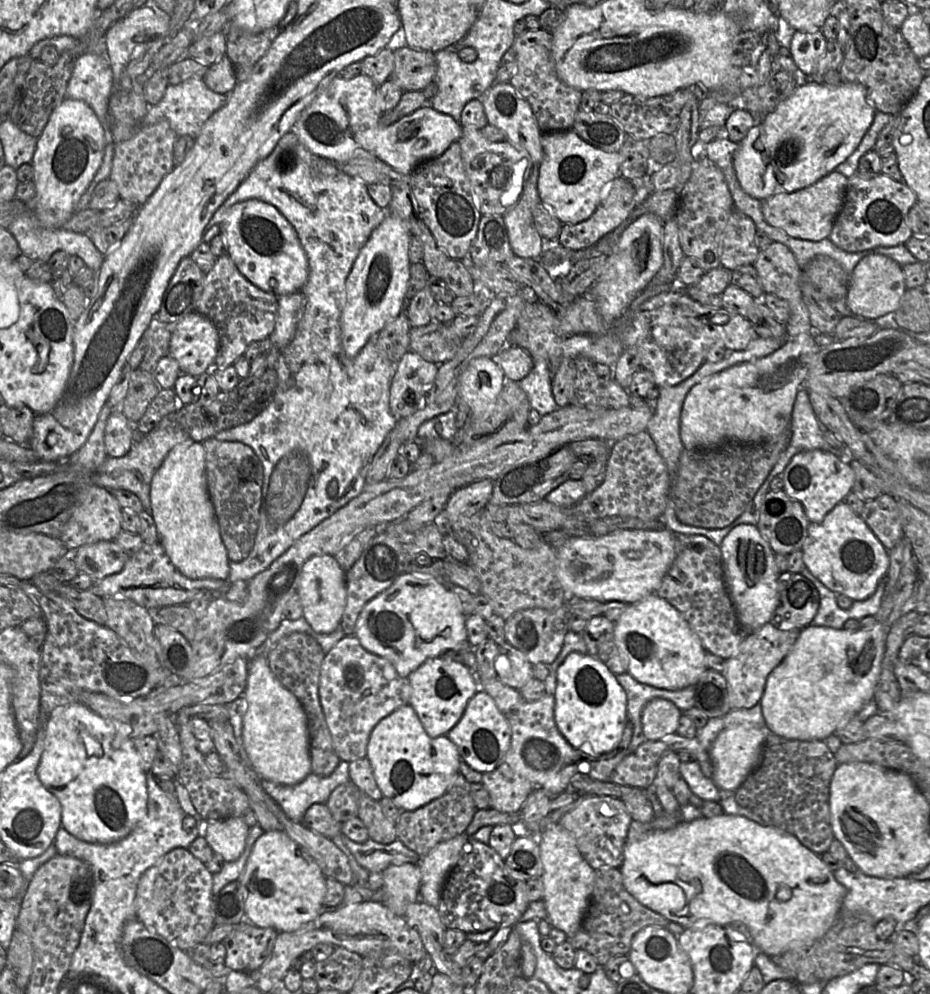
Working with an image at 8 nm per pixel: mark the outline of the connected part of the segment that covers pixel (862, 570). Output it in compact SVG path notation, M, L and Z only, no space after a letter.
M844 501L838 503L822 522L809 524L801 551L805 566L815 577L831 591L853 601L869 598L888 573L888 550Z

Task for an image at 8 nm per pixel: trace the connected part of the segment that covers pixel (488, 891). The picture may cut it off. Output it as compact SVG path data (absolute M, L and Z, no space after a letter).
M470 838L446 879L437 910L447 929L470 933L513 927L529 903L526 881L513 877L504 859L492 847Z

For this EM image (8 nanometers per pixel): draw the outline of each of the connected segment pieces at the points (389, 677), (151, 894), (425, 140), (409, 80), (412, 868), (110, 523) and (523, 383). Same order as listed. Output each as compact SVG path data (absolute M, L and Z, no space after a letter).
M346 635L339 640L323 660L319 682L321 706L339 758L347 762L365 758L374 727L397 708L409 704L410 696L411 685L408 677L400 676L389 660L367 651L356 635Z
M175 848L141 876L135 897L137 919L144 923L149 930L154 930L172 945L187 951L204 943L206 936L215 925L212 888L213 874L207 869L206 864L193 856L188 848Z
M364 74L352 79L336 76L301 112L292 130L310 152L330 162L343 164L357 150L365 150L399 173L410 175L419 164L439 157L460 139L460 123L451 116L436 111L429 104L388 126L381 126L378 87Z
M409 47L394 50L394 69L391 79L403 90L422 91L434 81L436 74L435 54Z
M404 863L390 865L383 872L383 903L389 910L398 916L404 916L407 907L420 900L421 871L419 864Z
M97 485L88 486L84 491L84 500L72 514L59 538L70 551L98 541L113 541L123 531L122 510L110 490Z
M536 358L533 361L533 369L517 383L527 394L531 408L544 416L557 410L558 404L553 397L551 373L547 362L543 358Z

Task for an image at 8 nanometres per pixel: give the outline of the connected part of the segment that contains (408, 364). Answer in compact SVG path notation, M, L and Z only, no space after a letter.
M408 350L396 365L390 387L390 408L396 419L411 415L423 404L440 364Z

